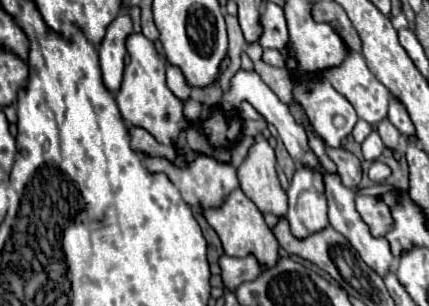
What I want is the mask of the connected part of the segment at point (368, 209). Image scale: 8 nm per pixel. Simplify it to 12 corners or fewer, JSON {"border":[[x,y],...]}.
{"border":[[357,197],[357,211],[375,237],[391,231],[391,209],[377,197]]}

